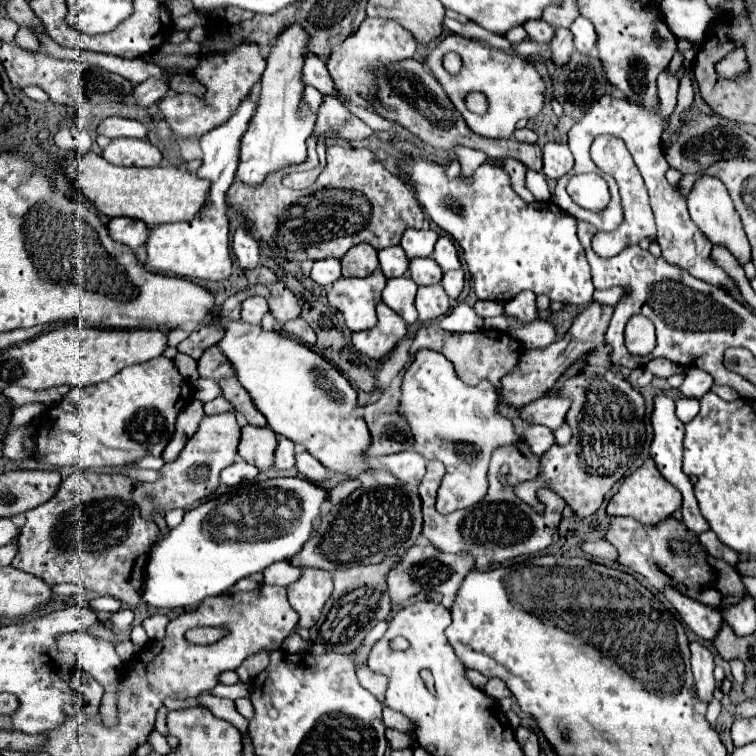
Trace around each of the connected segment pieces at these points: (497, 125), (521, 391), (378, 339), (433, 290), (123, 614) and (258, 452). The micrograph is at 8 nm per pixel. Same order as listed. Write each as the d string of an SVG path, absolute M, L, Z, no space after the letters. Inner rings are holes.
M454 34L454 36L448 36L446 40L442 40L434 48L434 52L428 56L426 64L432 70L432 74L438 78L438 82L442 84L446 94L450 96L452 104L458 108L458 112L462 112L466 124L470 124L470 128L474 132L478 132L480 136L510 138L518 120L536 118L540 114L540 110L544 108L546 84L544 84L540 72L534 68L534 64L518 54L508 54L498 48L482 46L480 42L474 42L470 38ZM446 52L460 54L462 68L458 74L448 74L442 68L442 58ZM470 92L482 92L486 96L488 110L484 114L474 114L466 108L464 100Z
M588 304L584 312L580 312L572 324L572 328L566 332L564 338L560 338L558 342L550 344L548 348L542 350L526 350L522 354L522 360L518 364L518 368L514 368L514 372L510 372L508 376L502 378L502 392L508 404L520 408L540 396L544 396L548 390L554 388L556 380L566 372L566 368L570 368L576 360L584 358L586 354L590 354L596 346L604 344L604 334L606 334L606 324L610 322L612 316L612 308L610 306L602 306L602 304Z
M384 302L378 304L376 312L378 312L378 324L370 330L354 332L352 344L362 354L366 354L374 360L380 360L396 346L398 340L402 340L406 336L408 330L406 330L404 318L400 314L396 314L394 310L390 310Z
M440 284L420 286L416 296L416 308L418 308L418 320L430 322L450 312L450 298L446 296Z
M124 608L114 613L110 618L114 628L124 630L128 628L134 620L134 612L129 608Z
M250 424L242 426L242 438L238 444L238 454L254 464L258 470L268 470L274 464L276 450L276 434L266 428L254 428Z

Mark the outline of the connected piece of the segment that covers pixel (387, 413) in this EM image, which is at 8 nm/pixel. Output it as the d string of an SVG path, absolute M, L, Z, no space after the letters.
M404 370L392 380L386 392L382 392L378 402L372 402L364 408L364 420L372 434L372 446L366 450L366 456L386 456L402 452L414 444L412 430L410 426L406 426L408 422L398 414L402 374Z

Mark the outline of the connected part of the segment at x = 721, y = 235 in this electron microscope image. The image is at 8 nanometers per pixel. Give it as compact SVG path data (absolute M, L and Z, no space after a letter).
M700 176L688 194L688 210L690 210L690 218L696 222L696 226L706 234L706 238L712 244L724 244L726 248L730 248L730 252L736 256L740 264L746 264L750 260L750 244L746 232L742 228L738 212L734 210L732 198L728 196L728 190L720 178Z

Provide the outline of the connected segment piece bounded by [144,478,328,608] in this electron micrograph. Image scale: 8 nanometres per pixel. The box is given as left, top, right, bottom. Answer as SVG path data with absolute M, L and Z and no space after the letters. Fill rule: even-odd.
M274 478L246 488L234 488L214 500L200 504L184 514L184 520L170 530L170 534L156 544L146 564L144 600L156 608L186 608L198 606L208 596L226 594L240 578L268 568L274 562L290 560L298 554L310 538L312 522L320 516L320 506L326 502L328 492L302 478ZM254 498L274 498L268 506L254 510Z

